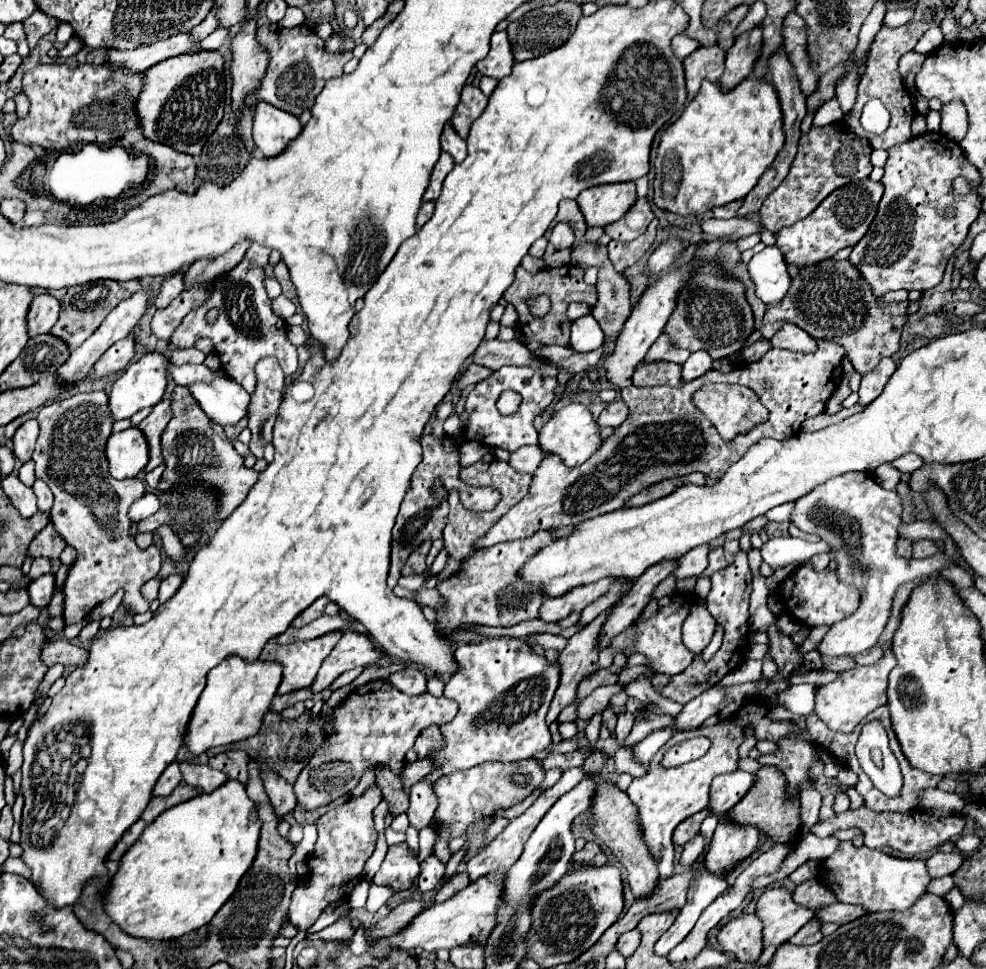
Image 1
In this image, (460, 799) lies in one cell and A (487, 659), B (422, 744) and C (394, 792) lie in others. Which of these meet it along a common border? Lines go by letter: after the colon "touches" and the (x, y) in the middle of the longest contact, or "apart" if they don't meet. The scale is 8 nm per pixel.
A: touches (487, 762)
B: apart
C: apart

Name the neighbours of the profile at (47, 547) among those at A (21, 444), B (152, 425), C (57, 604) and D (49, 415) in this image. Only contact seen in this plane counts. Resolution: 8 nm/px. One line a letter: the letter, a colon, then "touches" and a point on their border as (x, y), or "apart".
A: apart
B: apart
C: apart
D: touches (58, 533)

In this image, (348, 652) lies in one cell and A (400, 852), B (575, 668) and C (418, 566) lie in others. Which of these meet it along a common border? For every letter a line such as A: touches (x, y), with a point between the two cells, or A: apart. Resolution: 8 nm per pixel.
A: apart
B: apart
C: apart

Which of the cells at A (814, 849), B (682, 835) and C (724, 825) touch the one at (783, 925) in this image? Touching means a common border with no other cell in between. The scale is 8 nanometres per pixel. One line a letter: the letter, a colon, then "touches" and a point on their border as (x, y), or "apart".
A: touches (773, 885)
B: apart
C: apart

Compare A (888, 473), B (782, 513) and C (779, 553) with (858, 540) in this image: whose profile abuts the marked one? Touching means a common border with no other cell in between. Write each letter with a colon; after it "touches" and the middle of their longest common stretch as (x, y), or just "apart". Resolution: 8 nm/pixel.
A: touches (880, 485)
B: touches (791, 512)
C: touches (826, 543)

